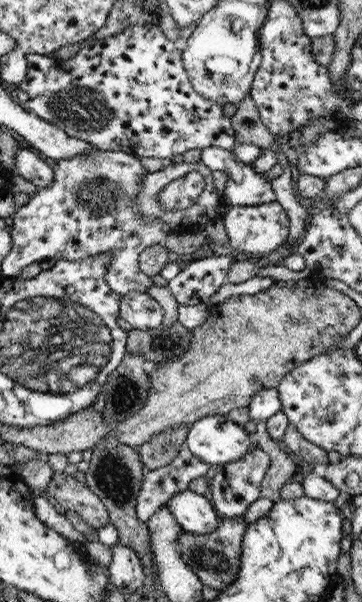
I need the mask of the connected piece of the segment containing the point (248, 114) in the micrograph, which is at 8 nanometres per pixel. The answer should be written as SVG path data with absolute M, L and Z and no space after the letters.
M250 92L239 102L239 106L233 116L230 117L235 136L235 147L241 145L255 145L259 148L266 148L277 153L278 163L285 169L289 167L289 160L285 154L278 152L273 135L259 117L259 111Z

